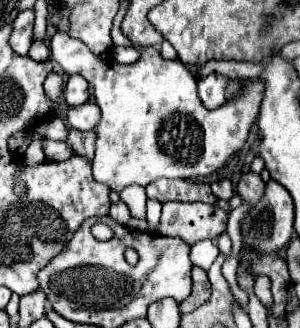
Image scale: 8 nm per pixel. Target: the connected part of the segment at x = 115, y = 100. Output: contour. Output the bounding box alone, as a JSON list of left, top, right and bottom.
[53,32,263,192]

